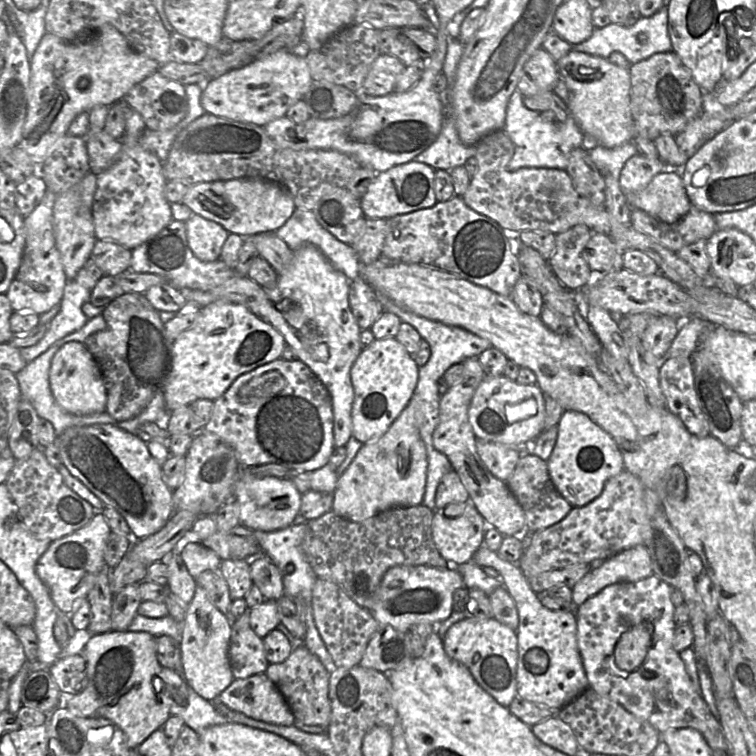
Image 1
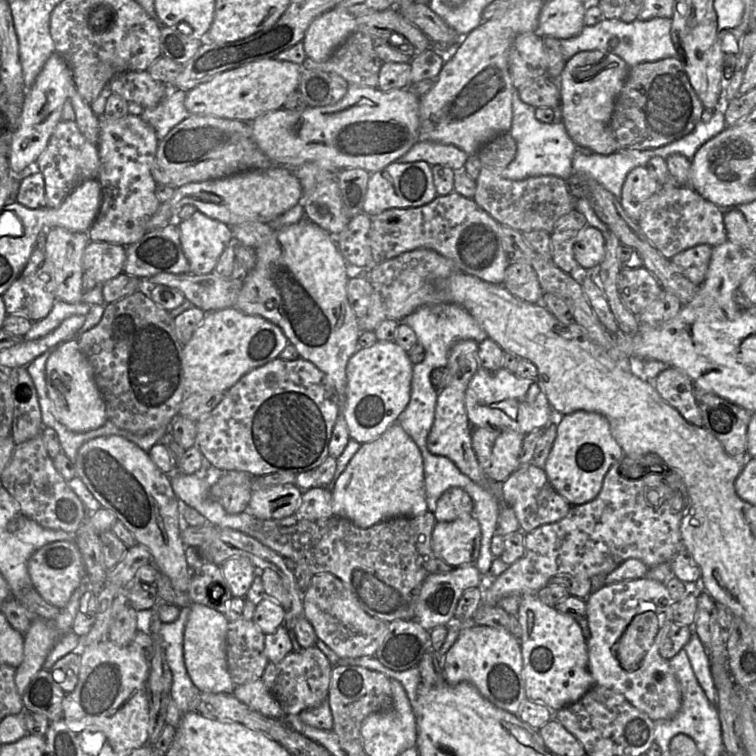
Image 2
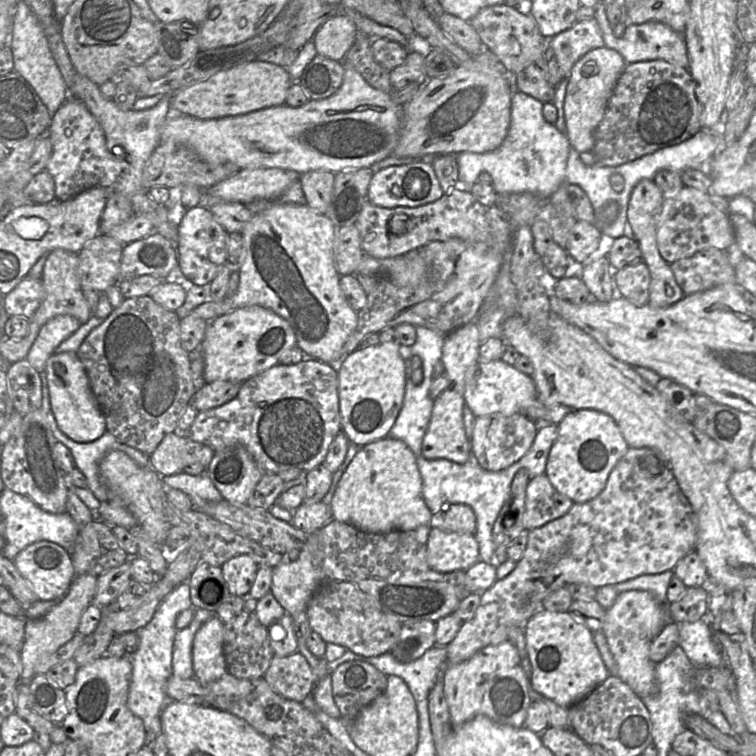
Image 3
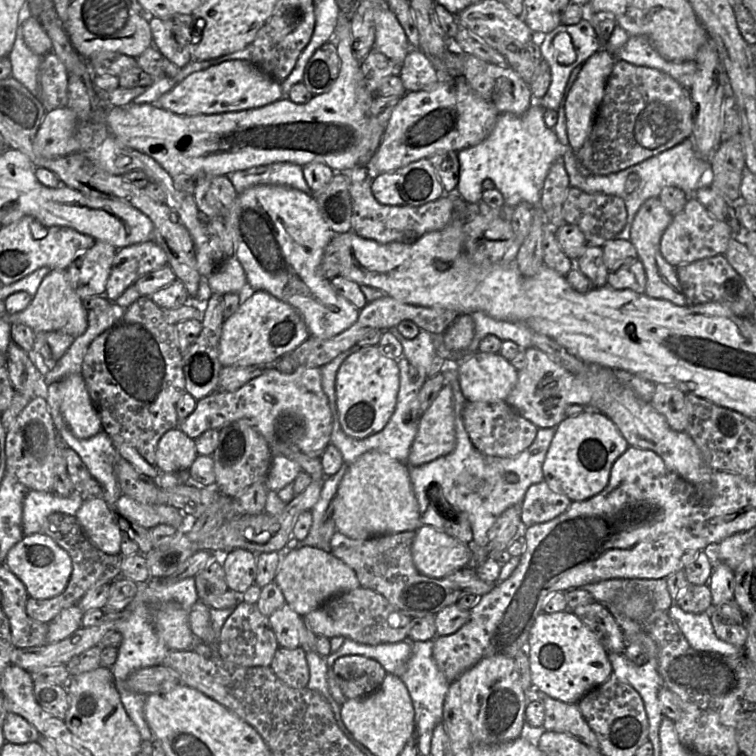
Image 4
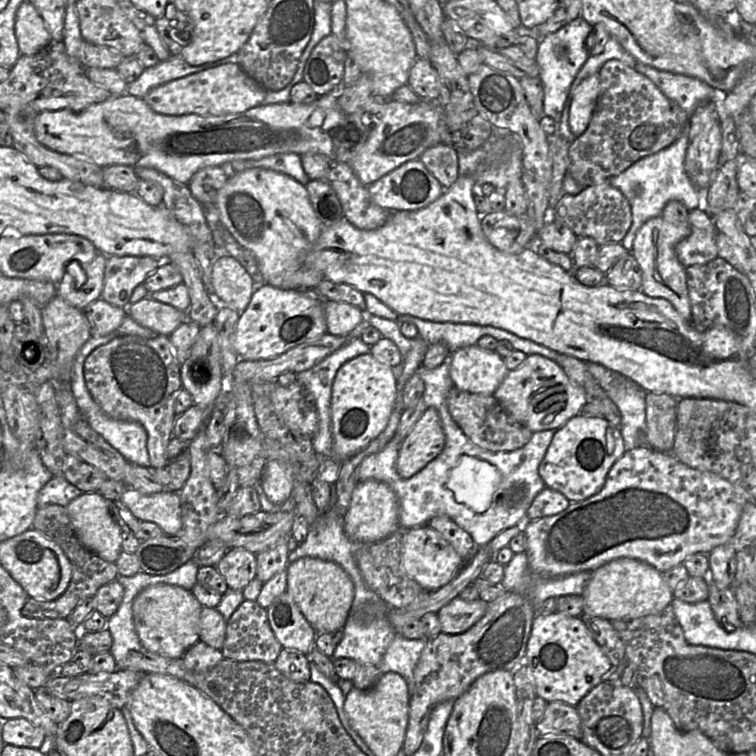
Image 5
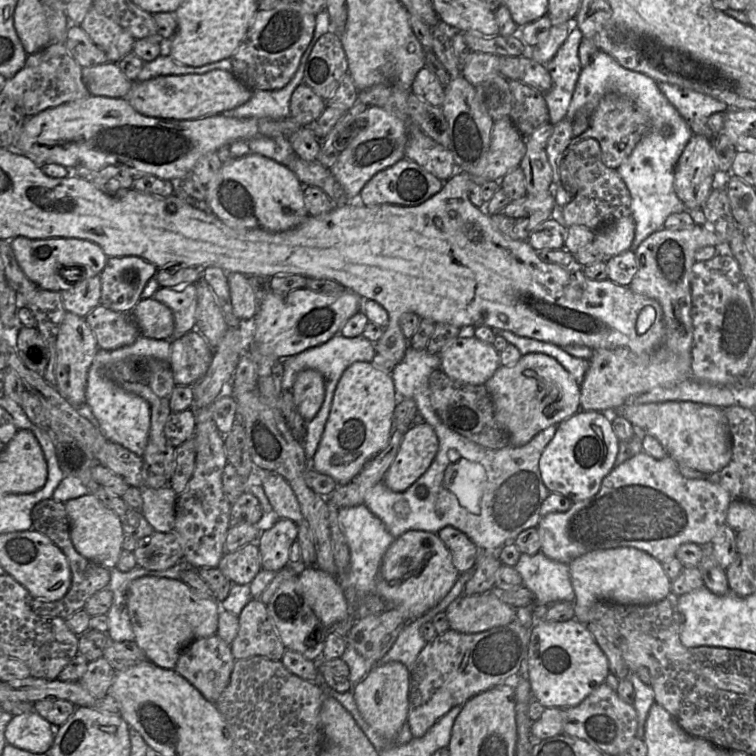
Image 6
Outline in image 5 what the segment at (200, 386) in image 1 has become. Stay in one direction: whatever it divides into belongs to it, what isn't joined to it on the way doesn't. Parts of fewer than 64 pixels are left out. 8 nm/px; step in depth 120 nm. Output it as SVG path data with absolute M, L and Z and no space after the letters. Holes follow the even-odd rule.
M268 284L255 290L235 328L233 346L239 358L272 359L327 333L323 304L313 292L315 290L284 290Z

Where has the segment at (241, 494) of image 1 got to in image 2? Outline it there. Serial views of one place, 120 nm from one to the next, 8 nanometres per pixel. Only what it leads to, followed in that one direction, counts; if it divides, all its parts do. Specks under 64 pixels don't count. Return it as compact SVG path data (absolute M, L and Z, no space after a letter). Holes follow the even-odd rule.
M296 484L255 488L247 511L262 521L289 517L295 513L302 493Z

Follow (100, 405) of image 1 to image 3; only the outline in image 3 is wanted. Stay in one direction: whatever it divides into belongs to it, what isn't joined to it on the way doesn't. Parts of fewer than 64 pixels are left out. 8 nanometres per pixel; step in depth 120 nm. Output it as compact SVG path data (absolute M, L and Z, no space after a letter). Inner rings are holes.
M67 351L52 354L46 362L46 377L51 408L60 430L75 442L86 443L100 438L107 431L106 420L78 353Z

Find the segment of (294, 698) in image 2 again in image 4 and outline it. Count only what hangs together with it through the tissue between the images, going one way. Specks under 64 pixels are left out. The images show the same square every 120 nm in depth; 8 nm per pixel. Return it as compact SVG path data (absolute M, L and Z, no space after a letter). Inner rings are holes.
M279 647L271 661L270 668L286 685L302 689L309 682L309 667L306 652L301 647L287 649Z

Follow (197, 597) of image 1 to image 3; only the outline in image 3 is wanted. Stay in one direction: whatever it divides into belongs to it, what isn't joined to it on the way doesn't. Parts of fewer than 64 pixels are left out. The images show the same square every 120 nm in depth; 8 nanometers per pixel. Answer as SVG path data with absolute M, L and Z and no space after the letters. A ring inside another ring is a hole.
M214 615L195 634L192 645L194 677L201 684L218 680L227 670L223 651L224 623Z

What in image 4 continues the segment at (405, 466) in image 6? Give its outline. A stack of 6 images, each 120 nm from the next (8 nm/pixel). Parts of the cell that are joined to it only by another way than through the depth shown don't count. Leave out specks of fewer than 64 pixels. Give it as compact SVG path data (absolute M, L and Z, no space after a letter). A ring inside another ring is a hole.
M445 384L430 407L420 417L418 430L410 448L409 465L420 466L451 453L456 447L454 399L449 384Z

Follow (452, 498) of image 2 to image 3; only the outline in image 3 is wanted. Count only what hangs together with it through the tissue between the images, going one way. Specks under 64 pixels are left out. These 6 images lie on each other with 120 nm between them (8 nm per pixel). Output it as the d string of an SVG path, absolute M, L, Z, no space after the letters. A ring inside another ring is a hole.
M444 503L439 512L432 514L430 526L452 532L475 534L476 516L467 504Z

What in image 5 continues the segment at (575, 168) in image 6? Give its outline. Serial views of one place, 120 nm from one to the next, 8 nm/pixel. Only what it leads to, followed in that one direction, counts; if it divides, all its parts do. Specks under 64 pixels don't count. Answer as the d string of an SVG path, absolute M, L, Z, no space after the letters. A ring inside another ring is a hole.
M608 180L587 186L576 195L563 194L554 206L554 218L566 224L577 237L593 238L597 244L620 243L631 226L631 207L620 190Z

